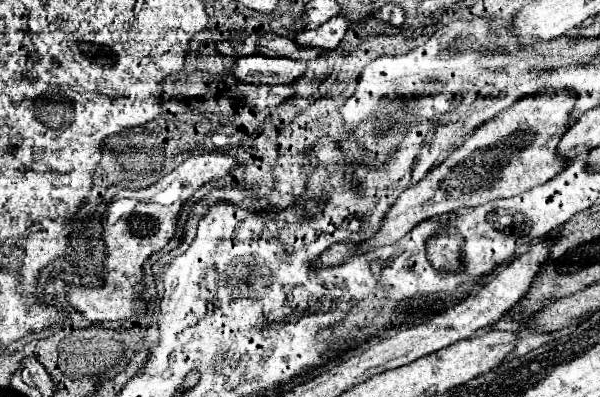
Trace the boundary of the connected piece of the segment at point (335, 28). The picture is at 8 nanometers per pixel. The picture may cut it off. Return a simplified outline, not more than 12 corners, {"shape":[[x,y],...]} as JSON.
{"shape":[[342,17],[316,29],[300,29],[292,41],[304,47],[334,49],[348,29]]}

